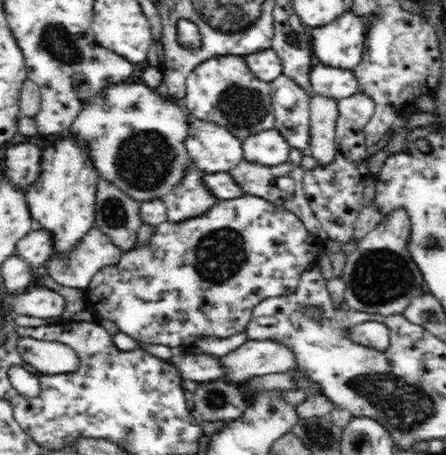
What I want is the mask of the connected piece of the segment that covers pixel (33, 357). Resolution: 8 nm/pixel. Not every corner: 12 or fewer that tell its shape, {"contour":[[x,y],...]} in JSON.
{"contour":[[22,338],[17,352],[32,370],[62,375],[80,365],[68,344]]}

